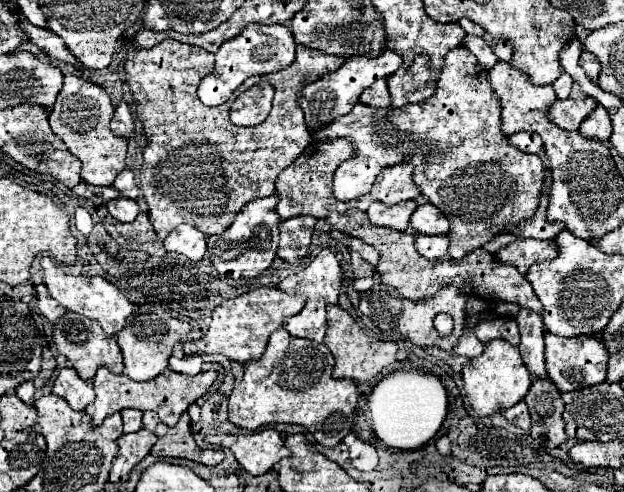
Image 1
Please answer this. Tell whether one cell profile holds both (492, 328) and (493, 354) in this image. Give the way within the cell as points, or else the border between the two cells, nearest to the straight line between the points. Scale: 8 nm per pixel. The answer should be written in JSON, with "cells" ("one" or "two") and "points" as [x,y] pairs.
{"cells":"two","points":[[485,344],[488,344],[490,341],[493,340],[506,340],[509,341],[512,345],[519,346]]}

